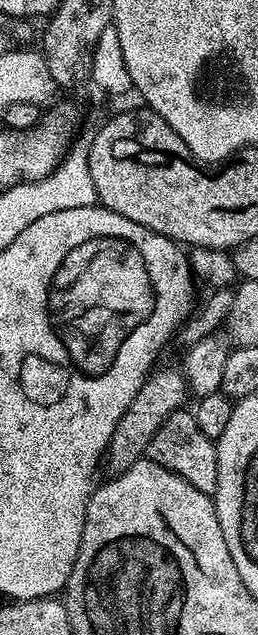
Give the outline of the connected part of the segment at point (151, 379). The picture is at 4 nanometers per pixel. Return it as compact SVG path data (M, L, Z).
M156 367L152 369L147 374L141 391L137 391L133 403L129 403L129 407L125 407L125 415L121 415L121 419L117 419L117 427L113 427L113 435L107 445L110 466L106 472L118 475L129 467L133 467L133 463L140 461L146 454L153 435L167 422L169 415L173 415L173 411L184 408L188 404L187 397L189 398L187 380L178 368L162 369L162 367Z

